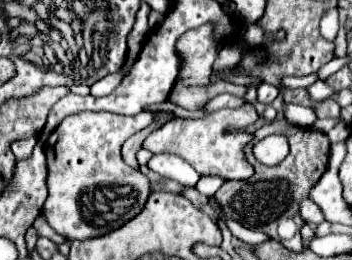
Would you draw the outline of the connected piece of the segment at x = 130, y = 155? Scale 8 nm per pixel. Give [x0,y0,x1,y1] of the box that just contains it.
[122,113,170,169]

